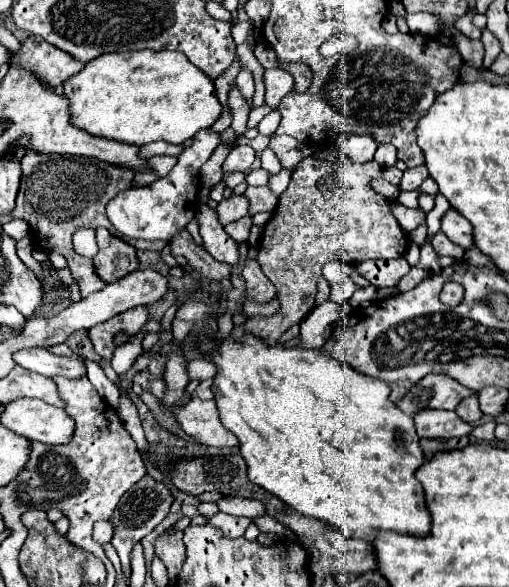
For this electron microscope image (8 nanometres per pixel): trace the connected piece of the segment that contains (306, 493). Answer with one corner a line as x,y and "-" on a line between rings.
226,338
220,344
220,348
210,354
210,360
218,366
218,374
214,376
212,392
214,392
218,410
220,410
220,420
230,432
234,432
238,436
240,454
248,464
248,478
254,484
272,492
282,502
292,506
296,512
300,512
304,516
318,518
326,524
334,524
350,538
362,538
362,540
370,542
376,538
378,530
392,530
392,532
406,534
406,536
428,536
430,534
432,516
426,506
422,484
414,476
416,470
424,464
424,452
420,448
420,438
416,434
412,416
406,416
404,412
396,410
394,402
388,402
388,386
384,386
384,382
380,382
376,378
368,378
364,374
356,374
354,370
340,366
340,362
332,362
332,358
324,358
324,354
320,354
320,350
296,350
296,348
284,348
282,344
268,348
268,346
260,346
260,342
256,342
256,338
248,338
248,342
244,342
244,346
232,346
232,342
228,342
228,338

